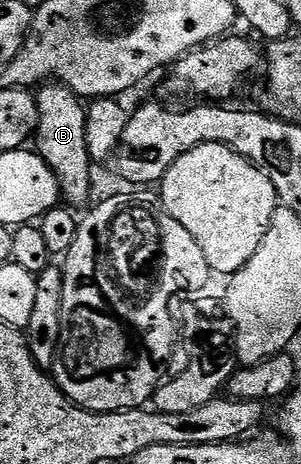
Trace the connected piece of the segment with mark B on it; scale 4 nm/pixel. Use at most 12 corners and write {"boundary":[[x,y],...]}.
{"boundary":[[55,80],[35,91],[35,153],[77,208],[92,194],[86,106]]}

